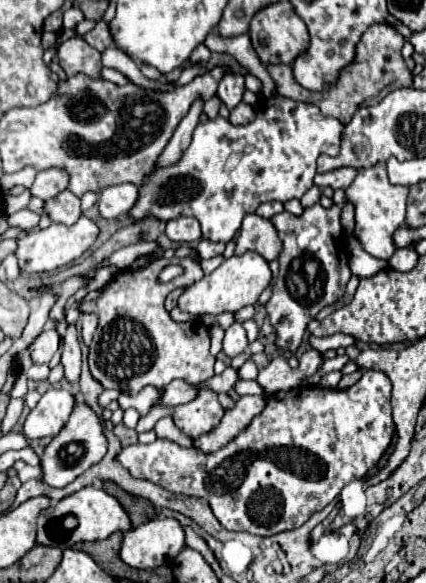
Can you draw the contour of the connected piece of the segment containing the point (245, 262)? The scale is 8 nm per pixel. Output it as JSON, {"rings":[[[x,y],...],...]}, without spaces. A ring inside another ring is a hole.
{"rings":[[[248,251],[242,257],[232,255],[230,259],[224,259],[216,271],[204,275],[200,281],[190,285],[178,299],[178,307],[192,315],[218,315],[226,311],[232,313],[246,305],[254,305],[262,295],[262,291],[270,285],[270,281],[272,281],[272,271],[262,255],[254,251]]]}

